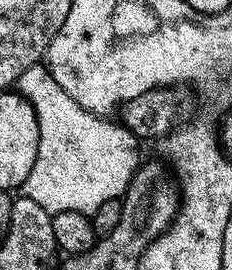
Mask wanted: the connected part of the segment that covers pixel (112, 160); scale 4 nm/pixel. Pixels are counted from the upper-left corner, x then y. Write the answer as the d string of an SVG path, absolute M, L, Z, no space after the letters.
M40 62L29 66L25 74L21 74L17 85L17 91L26 103L33 106L37 114L37 126L39 127L39 141L37 142L37 162L33 162L33 170L29 170L29 178L25 178L21 189L22 195L33 198L37 206L52 214L61 210L77 210L78 212L92 213L97 206L110 200L120 199L126 193L129 182L139 169L141 157L139 146L141 140L114 119L98 116L73 102L65 90L47 69L46 63Z

